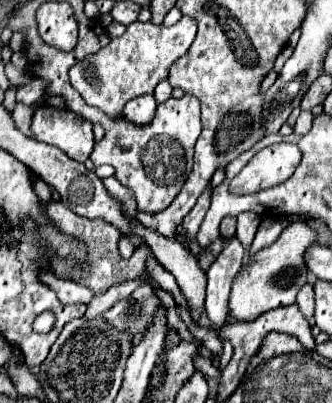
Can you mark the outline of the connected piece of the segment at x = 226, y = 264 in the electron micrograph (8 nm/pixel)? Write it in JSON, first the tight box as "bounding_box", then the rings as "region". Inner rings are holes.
{"bounding_box":[206,237,244,331],"region":[[[234,237],[228,245],[224,245],[222,253],[214,261],[214,265],[208,269],[208,291],[206,291],[206,315],[212,323],[212,327],[218,331],[226,325],[228,317],[228,293],[234,275],[242,267],[244,247]]]}

